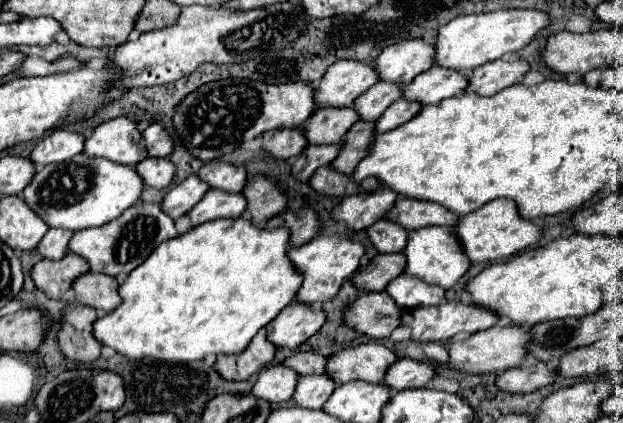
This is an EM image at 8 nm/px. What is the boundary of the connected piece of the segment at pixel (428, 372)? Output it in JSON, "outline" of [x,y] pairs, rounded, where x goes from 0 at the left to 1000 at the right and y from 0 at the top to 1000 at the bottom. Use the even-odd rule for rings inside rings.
{"outline":[[[642,846],[636,861],[626,865],[620,884],[620,908],[629,922],[652,922],[652,917],[677,917],[697,894],[700,865],[693,856],[665,856],[658,846]]]}

